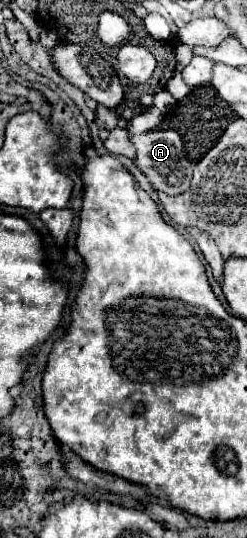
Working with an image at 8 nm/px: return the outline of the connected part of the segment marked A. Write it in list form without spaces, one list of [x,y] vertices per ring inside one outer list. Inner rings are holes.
[[[152,129],[152,131],[138,133],[138,135],[128,135],[128,137],[130,137],[132,145],[136,147],[134,163],[148,177],[152,187],[156,187],[158,191],[164,191],[166,195],[178,195],[178,193],[184,193],[190,187],[192,161],[186,159],[184,143],[182,143],[182,139],[176,131],[172,131],[172,129],[168,129],[168,131]]]

